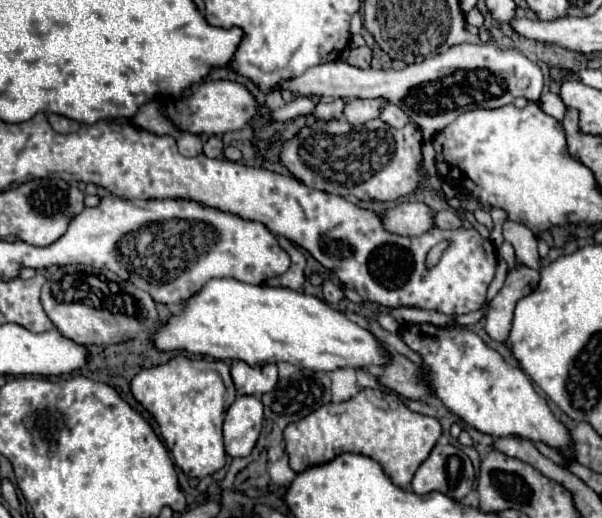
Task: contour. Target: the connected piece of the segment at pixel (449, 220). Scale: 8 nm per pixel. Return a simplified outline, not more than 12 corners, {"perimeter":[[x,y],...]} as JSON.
{"perimeter":[[451,209],[437,211],[433,223],[439,229],[461,227]]}

